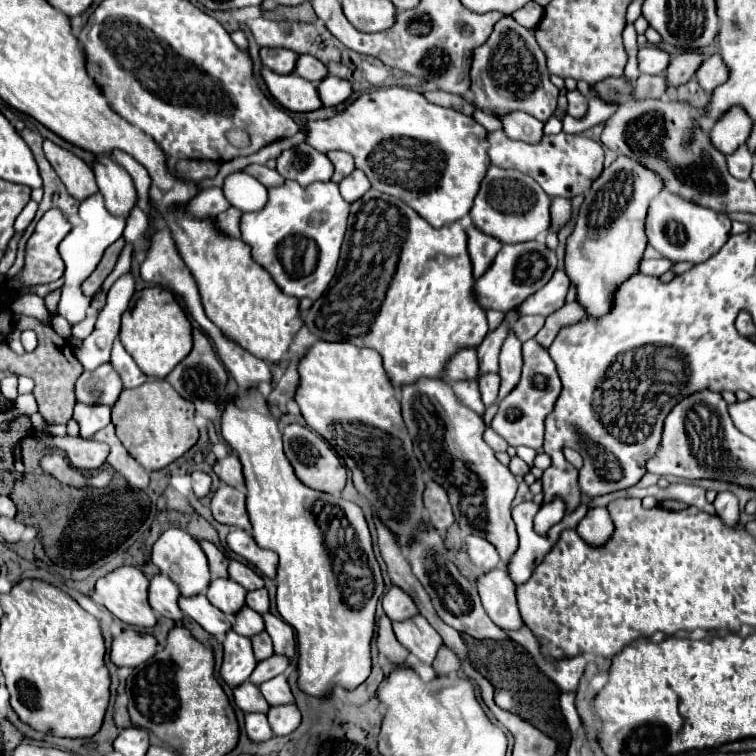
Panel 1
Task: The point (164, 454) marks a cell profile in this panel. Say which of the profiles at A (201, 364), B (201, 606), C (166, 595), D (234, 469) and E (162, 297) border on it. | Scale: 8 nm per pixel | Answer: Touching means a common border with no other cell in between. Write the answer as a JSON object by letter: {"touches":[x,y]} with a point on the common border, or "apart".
{"A":{"touches":[177,391]},"B":"apart","C":"apart","D":"apart","E":{"touches":[156,378]}}

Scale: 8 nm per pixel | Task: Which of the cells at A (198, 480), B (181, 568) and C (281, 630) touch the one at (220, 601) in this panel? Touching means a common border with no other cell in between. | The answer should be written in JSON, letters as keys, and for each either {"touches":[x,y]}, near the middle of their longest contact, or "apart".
{"A":"apart","B":{"touches":[208,586]},"C":"apart"}

